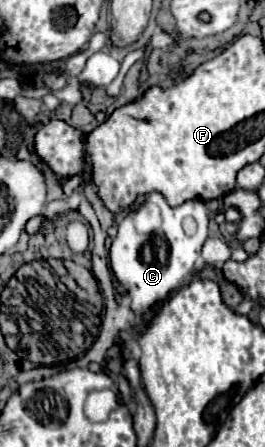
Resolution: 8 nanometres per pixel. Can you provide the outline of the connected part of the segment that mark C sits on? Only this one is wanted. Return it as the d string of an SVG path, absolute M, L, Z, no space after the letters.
M149 193L143 205L119 223L119 233L109 249L109 265L117 281L127 289L135 313L147 313L157 301L189 281L207 239L207 225L209 209L203 201L187 201L179 207L169 207L161 193Z

